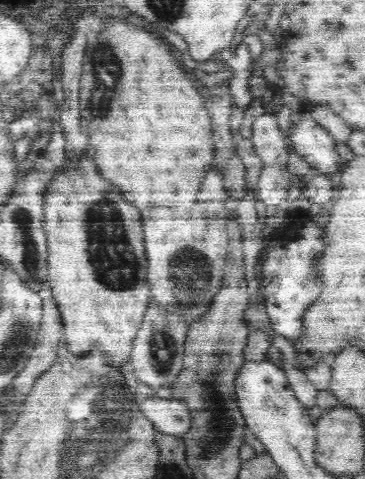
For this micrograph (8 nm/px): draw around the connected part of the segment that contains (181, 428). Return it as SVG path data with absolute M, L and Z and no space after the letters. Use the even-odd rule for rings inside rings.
M143 397L139 399L138 406L142 415L159 432L182 436L192 427L192 418L187 407L173 398Z

